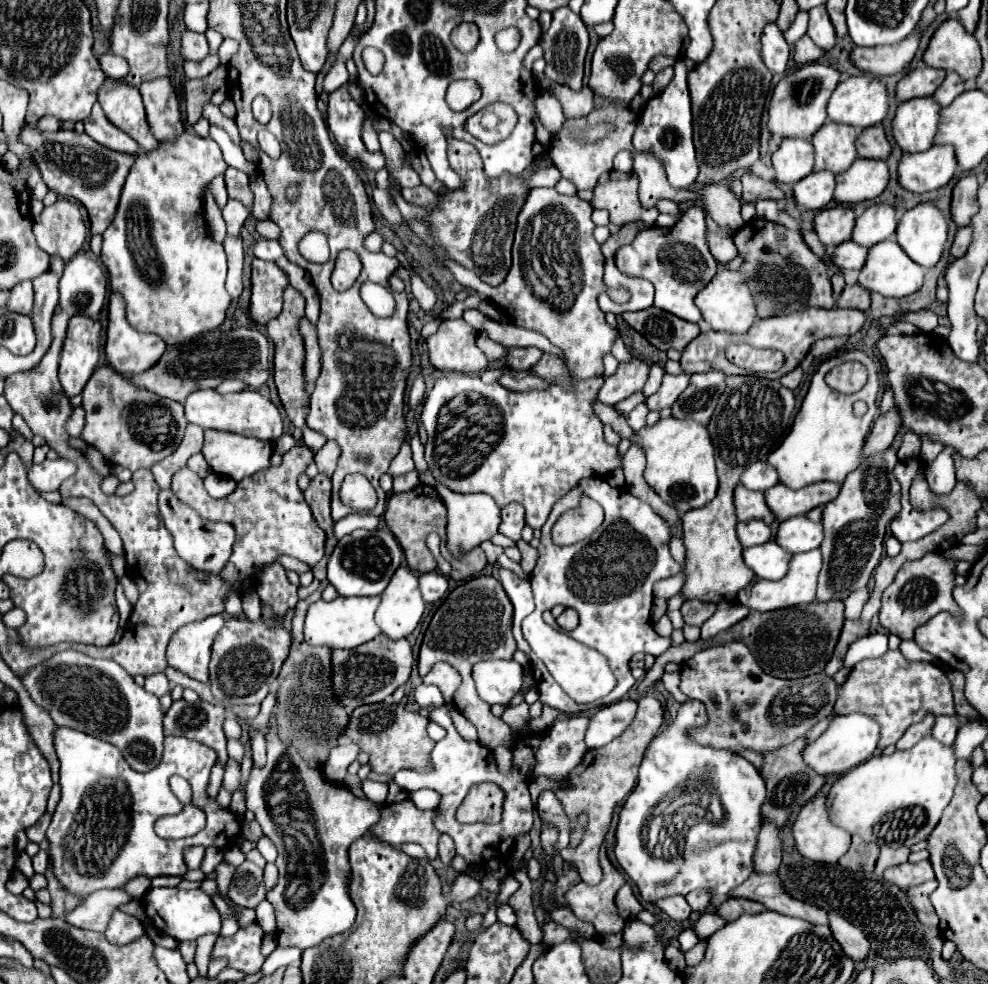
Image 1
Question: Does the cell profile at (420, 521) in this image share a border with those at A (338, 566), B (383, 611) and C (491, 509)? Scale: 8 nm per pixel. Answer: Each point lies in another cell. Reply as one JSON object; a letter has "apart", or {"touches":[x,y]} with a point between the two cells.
{"A":{"touches":[397,541]},"B":{"touches":[413,569]},"C":{"touches":[445,508]}}

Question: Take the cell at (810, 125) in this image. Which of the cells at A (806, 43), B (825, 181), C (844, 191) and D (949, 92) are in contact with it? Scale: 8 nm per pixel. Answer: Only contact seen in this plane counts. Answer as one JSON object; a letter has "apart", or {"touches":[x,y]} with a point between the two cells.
{"A":{"touches":[809,62]},"B":"apart","C":"apart","D":"apart"}

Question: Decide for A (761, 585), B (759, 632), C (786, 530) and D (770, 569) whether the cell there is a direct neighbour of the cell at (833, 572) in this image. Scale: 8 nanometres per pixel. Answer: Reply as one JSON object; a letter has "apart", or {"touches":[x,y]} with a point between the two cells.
{"A":{"touches":[819,573]},"B":{"touches":[830,600]},"C":{"touches":[823,533]},"D":"apart"}

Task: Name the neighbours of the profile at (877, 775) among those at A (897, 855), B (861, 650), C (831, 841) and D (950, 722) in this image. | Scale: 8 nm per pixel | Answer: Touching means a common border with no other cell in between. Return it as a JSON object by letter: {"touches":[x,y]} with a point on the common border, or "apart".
{"A":{"touches":[897,847]},"B":"apart","C":{"touches":[831,817]},"D":{"touches":[941,742]}}

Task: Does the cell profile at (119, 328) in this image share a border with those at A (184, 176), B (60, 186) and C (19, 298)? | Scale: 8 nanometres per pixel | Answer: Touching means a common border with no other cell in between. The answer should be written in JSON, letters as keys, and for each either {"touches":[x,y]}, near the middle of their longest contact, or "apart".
{"A":{"touches":[132,324]},"B":"apart","C":"apart"}

